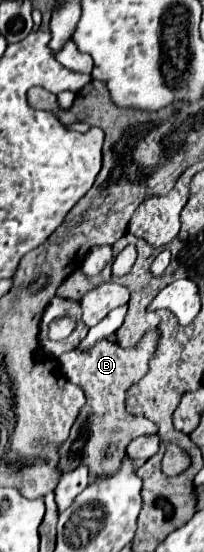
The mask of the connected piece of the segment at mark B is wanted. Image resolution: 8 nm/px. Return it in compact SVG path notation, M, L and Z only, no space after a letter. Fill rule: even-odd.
M54 297L50 301L50 305L46 307L42 323L40 323L40 345L46 351L46 355L58 357L62 375L70 383L80 385L88 399L70 431L70 437L60 445L58 471L60 473L74 471L74 467L86 465L90 469L90 477L98 479L100 475L112 475L112 471L120 469L122 455L132 439L136 439L140 435L156 433L156 425L150 423L146 417L136 417L126 411L124 393L128 391L128 387L136 385L148 373L148 363L150 363L152 355L156 355L160 333L158 333L158 329L150 329L140 339L140 343L136 343L134 347L128 347L128 349L104 339L104 341L98 341L88 353L78 353L78 351L66 353L68 349L76 347L86 337L86 333L88 333L88 327L82 323L80 305L72 303L68 299L62 299L62 297ZM58 317L72 317L76 321L76 329L62 341L50 341L48 325L52 319L58 319Z

